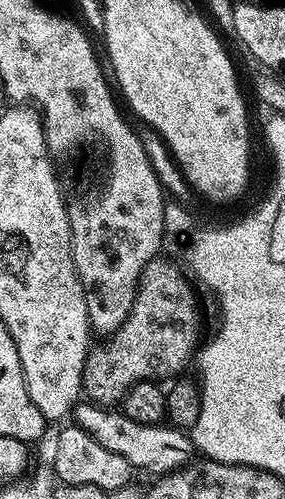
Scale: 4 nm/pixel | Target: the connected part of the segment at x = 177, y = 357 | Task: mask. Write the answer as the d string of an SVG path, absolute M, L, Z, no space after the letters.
M154 257L145 265L137 282L136 296L128 317L107 340L104 340L107 342L99 346L96 344L86 354L82 392L90 402L104 407L114 406L124 400L126 391L135 383L164 381L163 379L169 376L172 378L188 363L192 355L194 358L202 340L199 303L189 283L190 278L187 275L186 278L173 262L163 258Z

